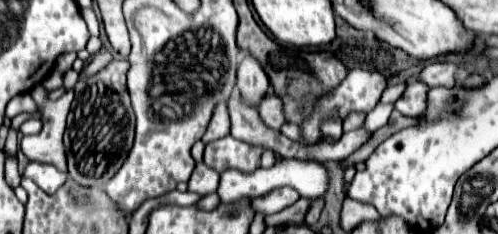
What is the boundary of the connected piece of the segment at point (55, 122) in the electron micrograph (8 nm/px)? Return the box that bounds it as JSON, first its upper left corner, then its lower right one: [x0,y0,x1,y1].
[22,84,74,173]

